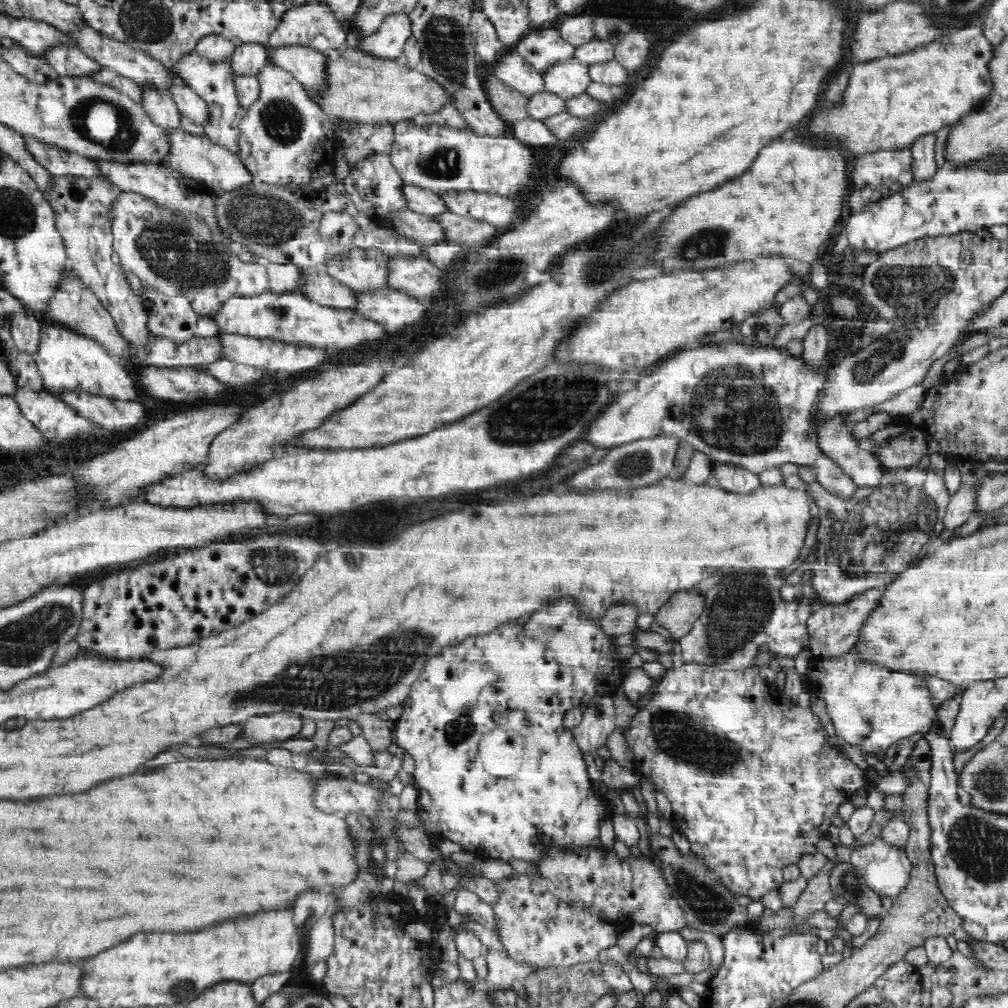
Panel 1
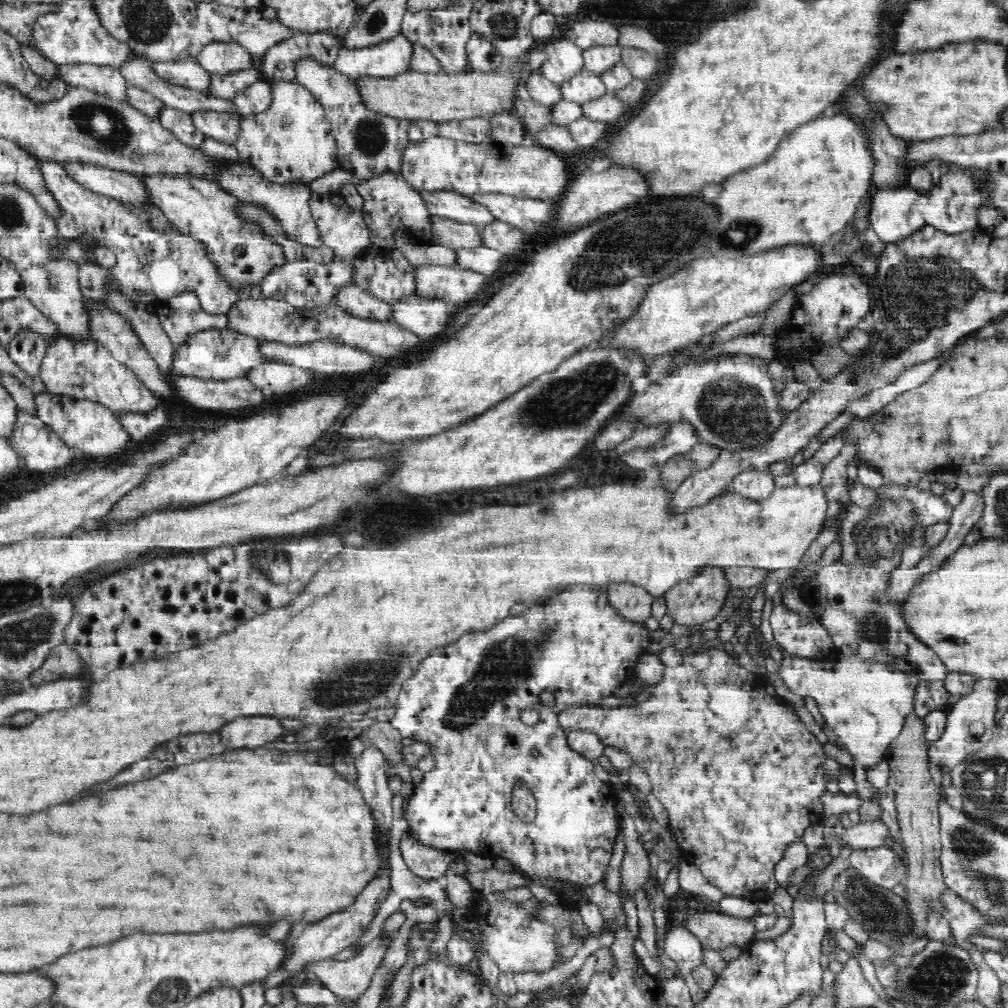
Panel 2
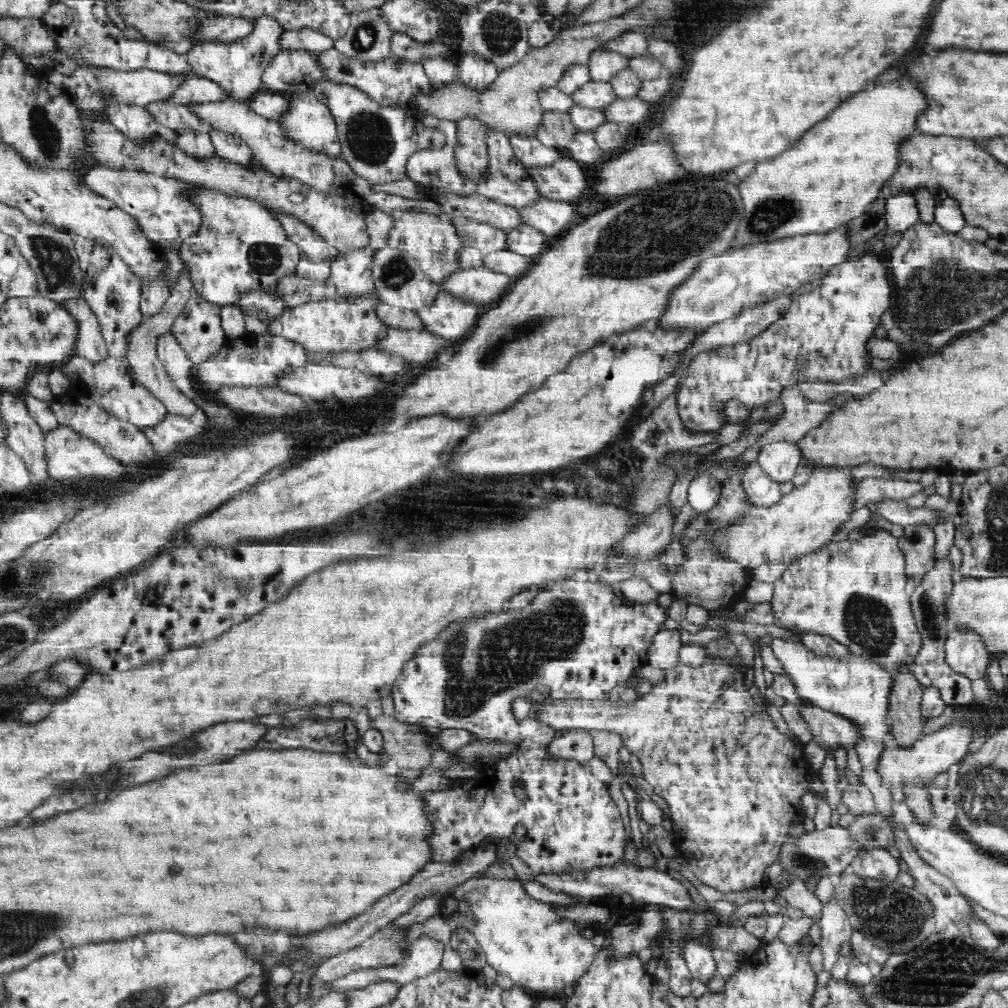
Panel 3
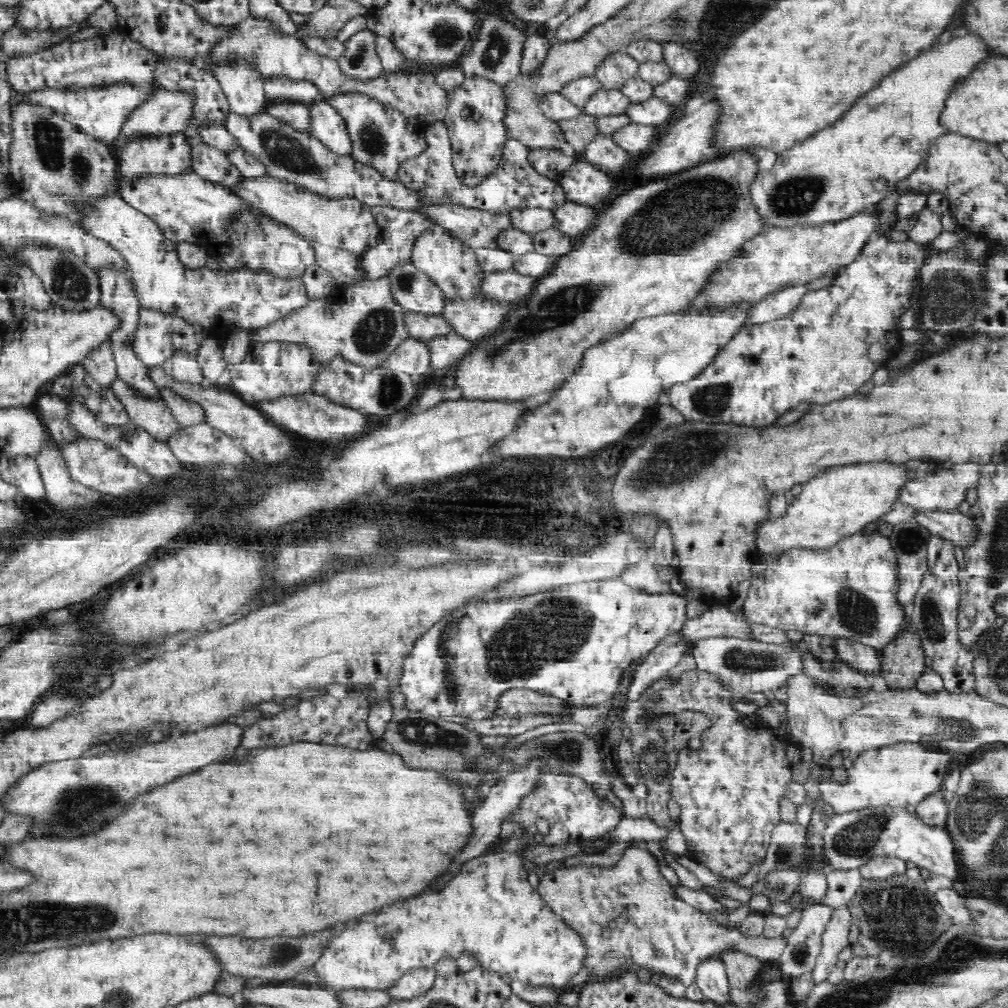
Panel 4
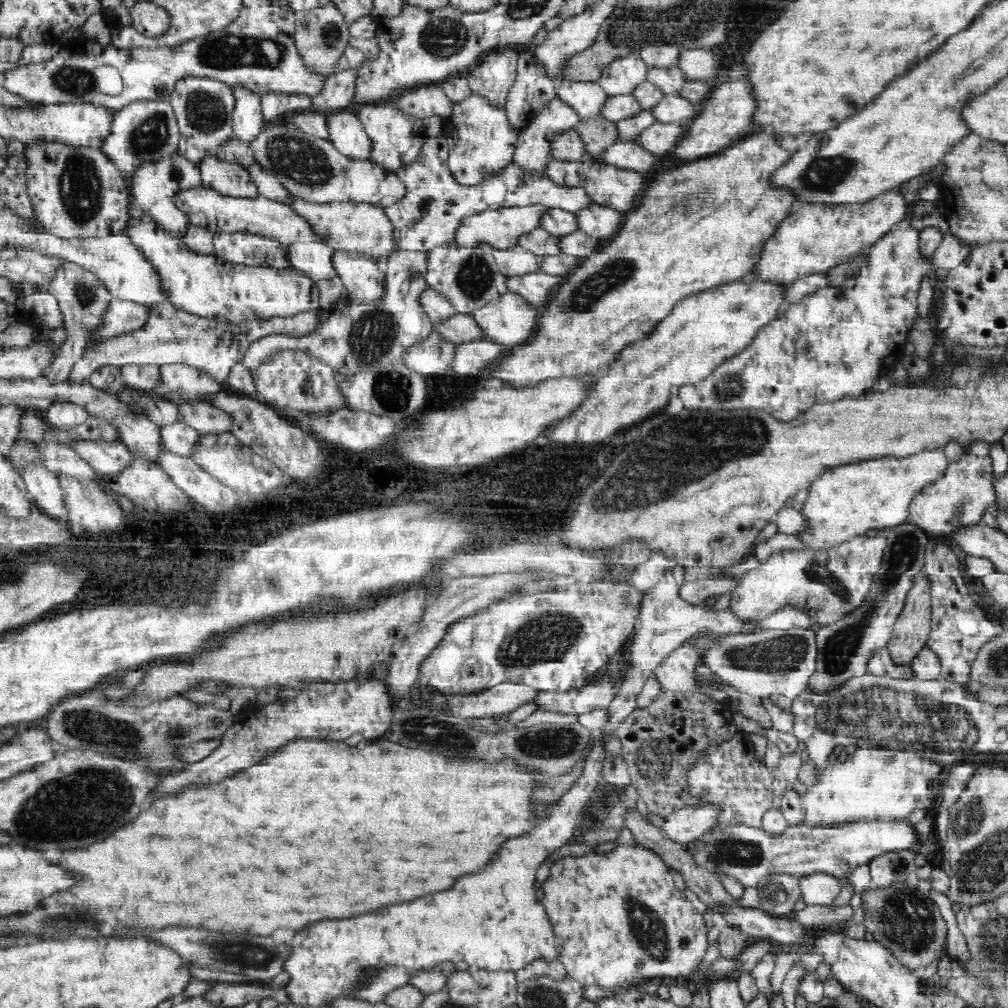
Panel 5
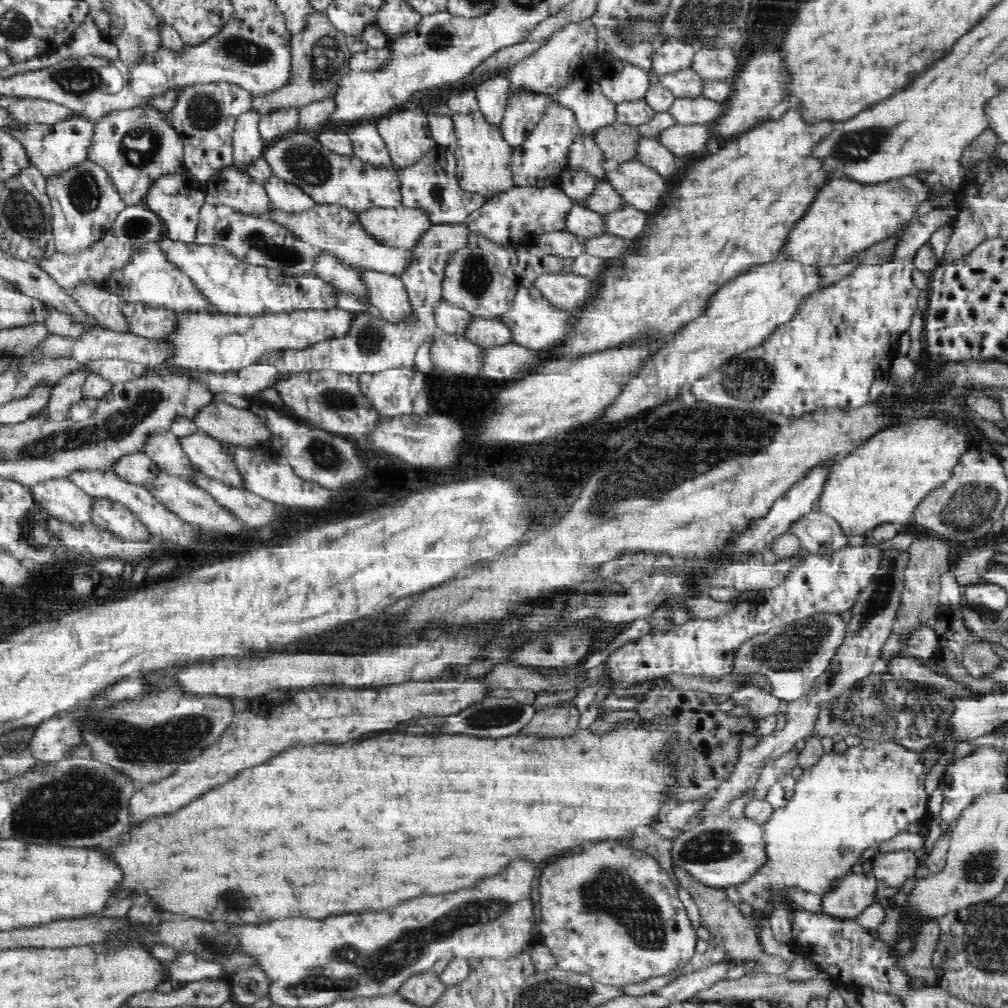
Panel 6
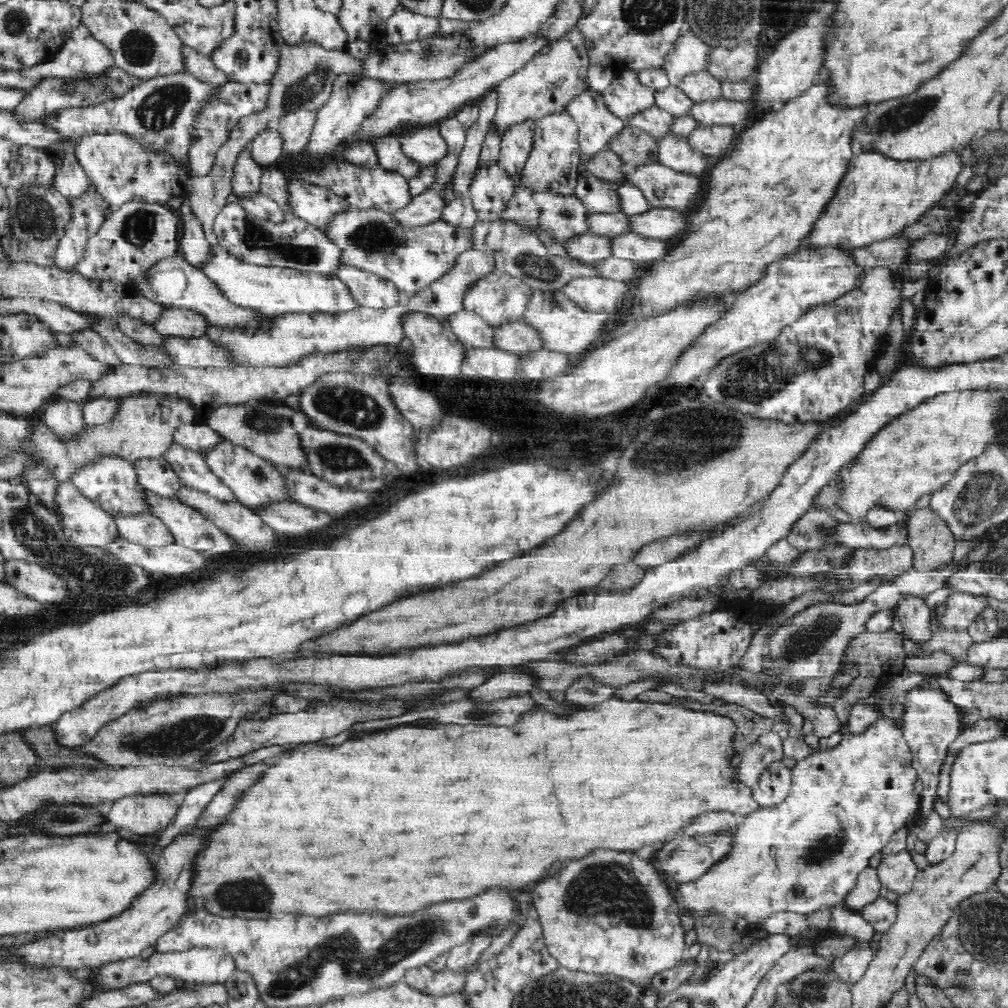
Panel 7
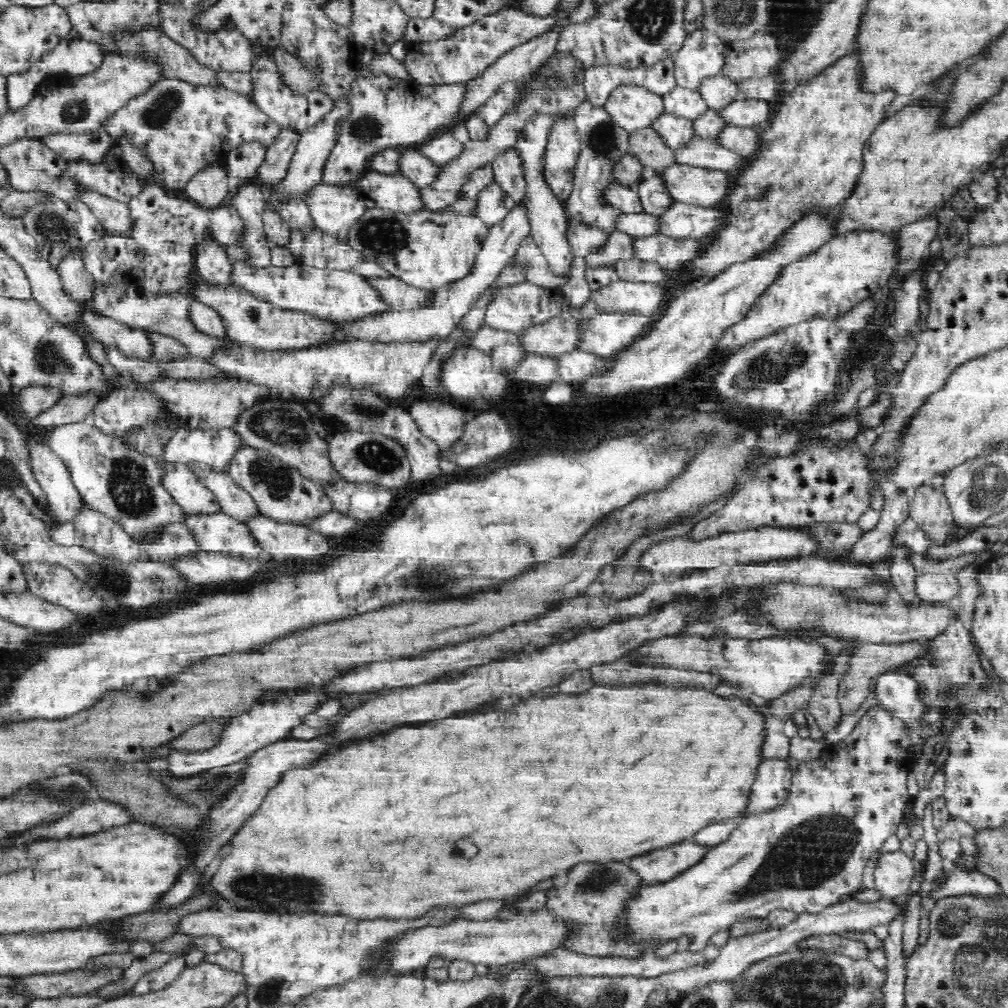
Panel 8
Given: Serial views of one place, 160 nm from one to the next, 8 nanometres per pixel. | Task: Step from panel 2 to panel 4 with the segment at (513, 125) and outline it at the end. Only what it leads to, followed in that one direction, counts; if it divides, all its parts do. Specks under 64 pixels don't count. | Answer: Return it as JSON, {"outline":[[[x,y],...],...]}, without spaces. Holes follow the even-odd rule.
{"outline":[[[530,149],[528,157],[539,174],[554,181],[560,180],[576,164],[574,153],[567,150]]]}

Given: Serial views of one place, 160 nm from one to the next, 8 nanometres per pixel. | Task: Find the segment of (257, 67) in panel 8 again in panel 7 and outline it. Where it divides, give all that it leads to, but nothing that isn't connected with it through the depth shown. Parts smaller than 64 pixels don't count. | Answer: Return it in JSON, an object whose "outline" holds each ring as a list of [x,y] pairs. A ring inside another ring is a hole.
{"outline":[[[233,80],[216,89],[218,89],[220,100],[216,100],[216,104],[212,104],[199,116],[197,133],[201,140],[191,148],[190,175],[192,176],[206,176],[214,166],[215,154],[228,140],[231,130],[237,126],[239,120],[267,111],[271,102],[272,85],[268,81],[241,83]]]}

